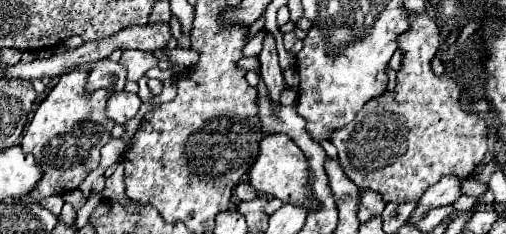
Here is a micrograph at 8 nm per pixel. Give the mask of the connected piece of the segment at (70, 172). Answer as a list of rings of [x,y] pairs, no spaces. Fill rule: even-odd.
[[[79,67],[61,75],[59,83],[37,107],[33,121],[23,135],[21,149],[31,151],[41,163],[43,171],[39,185],[33,189],[33,193],[29,193],[33,201],[77,189],[81,181],[99,167],[99,151],[111,139],[111,129],[115,127],[115,123],[105,113],[109,89],[97,89],[95,93],[87,93],[87,77],[89,73]]]

